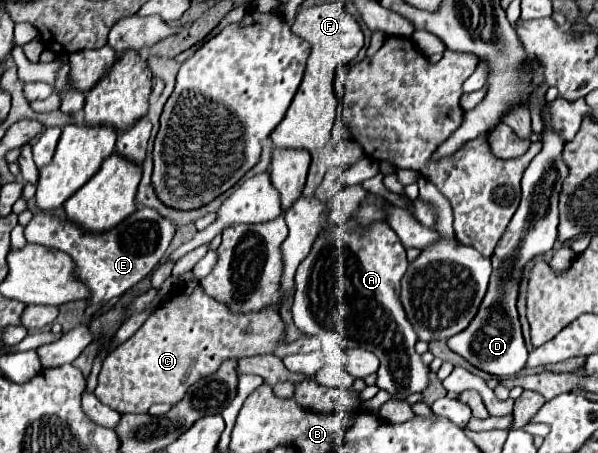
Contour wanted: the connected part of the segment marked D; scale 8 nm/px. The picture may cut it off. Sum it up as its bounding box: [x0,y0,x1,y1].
[448,126,568,376]

